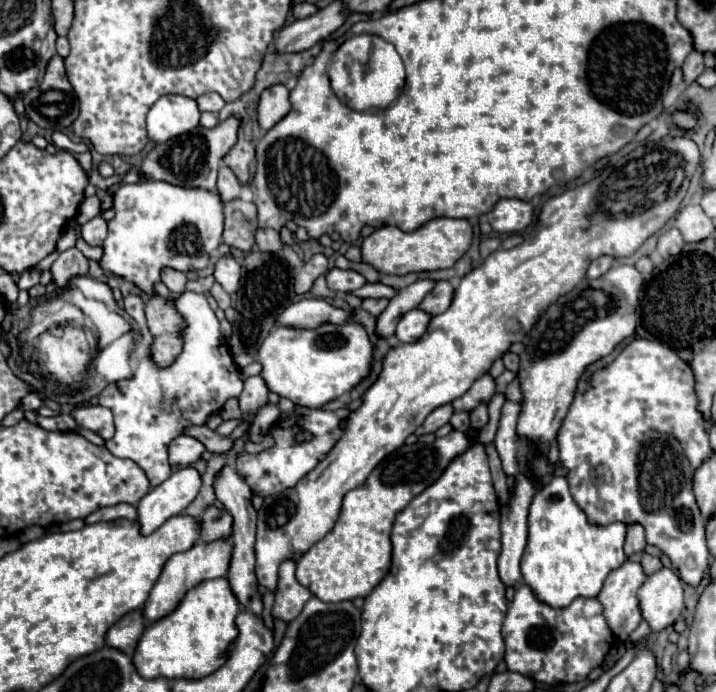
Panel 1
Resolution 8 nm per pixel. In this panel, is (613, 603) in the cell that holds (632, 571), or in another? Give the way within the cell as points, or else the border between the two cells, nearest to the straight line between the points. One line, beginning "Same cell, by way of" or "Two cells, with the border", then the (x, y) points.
Same cell, by way of (625, 590)

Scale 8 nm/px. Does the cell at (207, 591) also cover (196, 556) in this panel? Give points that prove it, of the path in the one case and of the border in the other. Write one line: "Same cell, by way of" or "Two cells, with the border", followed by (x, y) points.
Two cells, with the border (148, 622), (155, 622), (157, 619), (168, 615), (169, 611), (176, 608), (177, 603), (180, 603), (180, 600), (190, 588), (206, 580), (227, 577)

